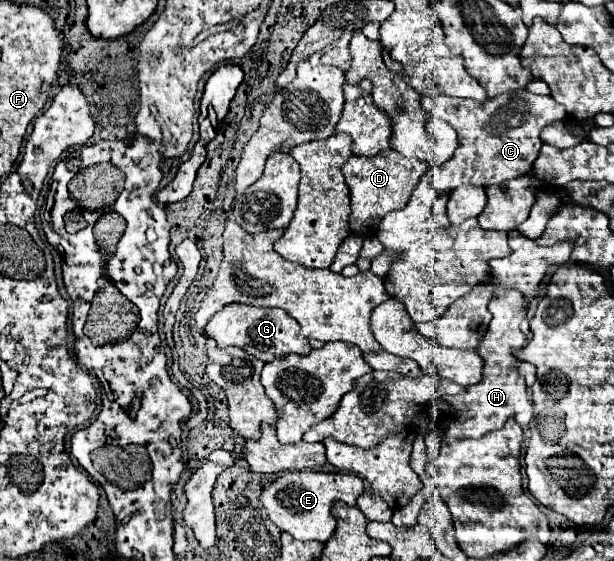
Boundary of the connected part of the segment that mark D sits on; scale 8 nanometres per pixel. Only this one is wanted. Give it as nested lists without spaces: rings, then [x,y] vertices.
[[[384,150],[376,156],[350,156],[342,172],[350,190],[350,230],[364,238],[372,238],[378,232],[380,220],[394,210],[400,210],[408,204],[412,190],[418,186],[420,178],[430,170],[428,162],[406,158],[400,152]]]

